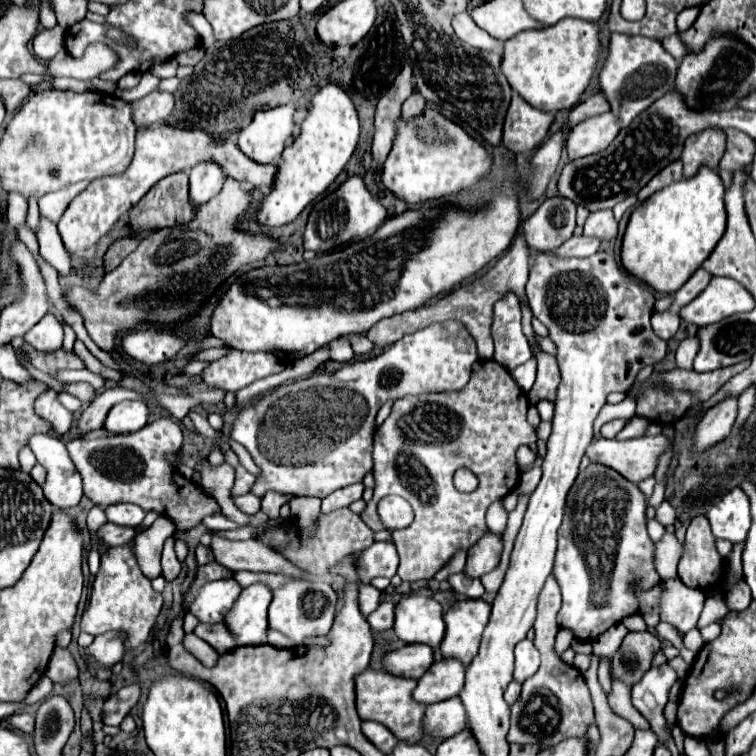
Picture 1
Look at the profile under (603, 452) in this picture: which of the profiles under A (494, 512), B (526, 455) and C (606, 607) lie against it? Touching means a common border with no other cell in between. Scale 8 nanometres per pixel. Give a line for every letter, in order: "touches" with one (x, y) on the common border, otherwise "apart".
A: apart
B: apart
C: touches (614, 471)

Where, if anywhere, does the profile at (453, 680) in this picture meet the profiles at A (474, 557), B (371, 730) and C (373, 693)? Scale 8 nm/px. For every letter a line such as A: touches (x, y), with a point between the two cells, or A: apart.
A: apart
B: apart
C: touches (414, 698)

